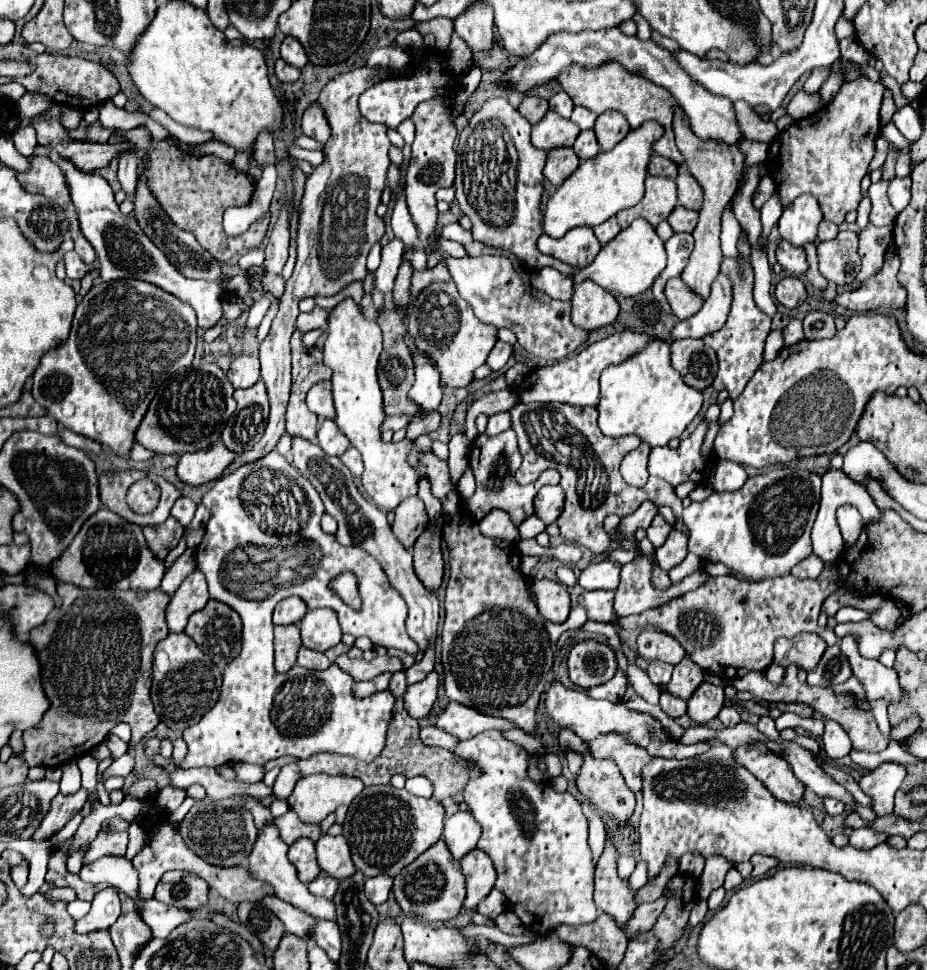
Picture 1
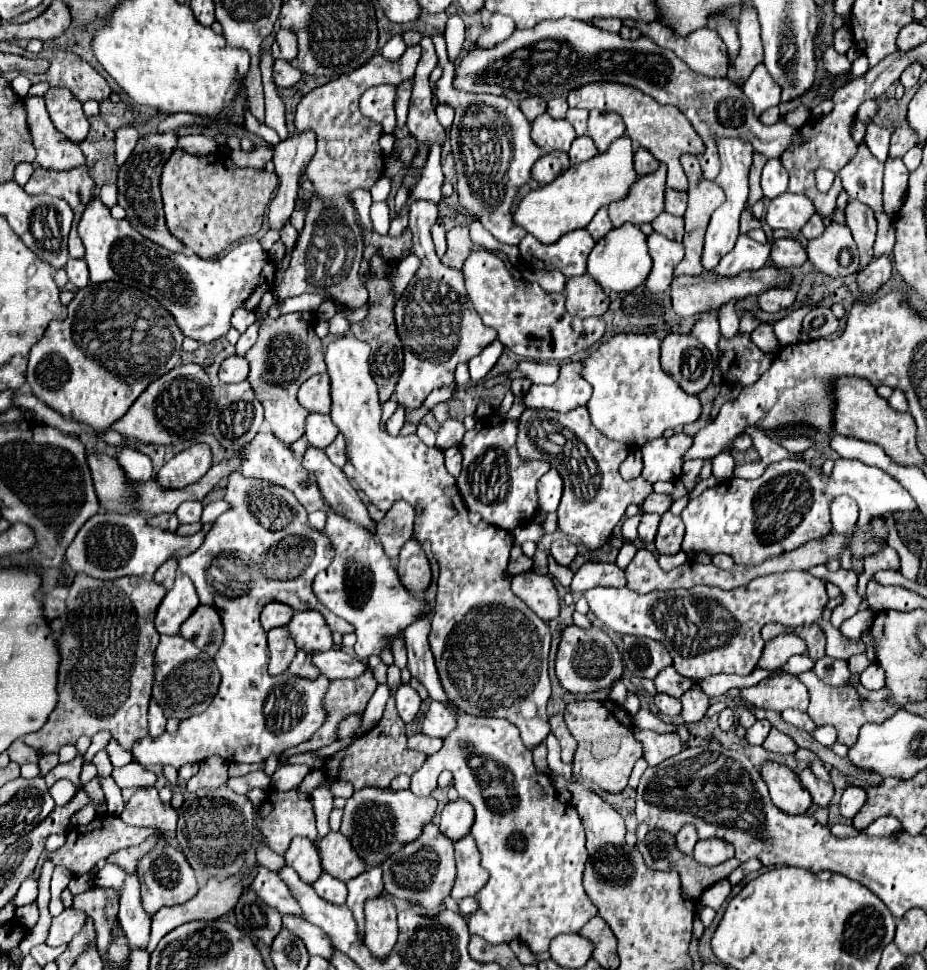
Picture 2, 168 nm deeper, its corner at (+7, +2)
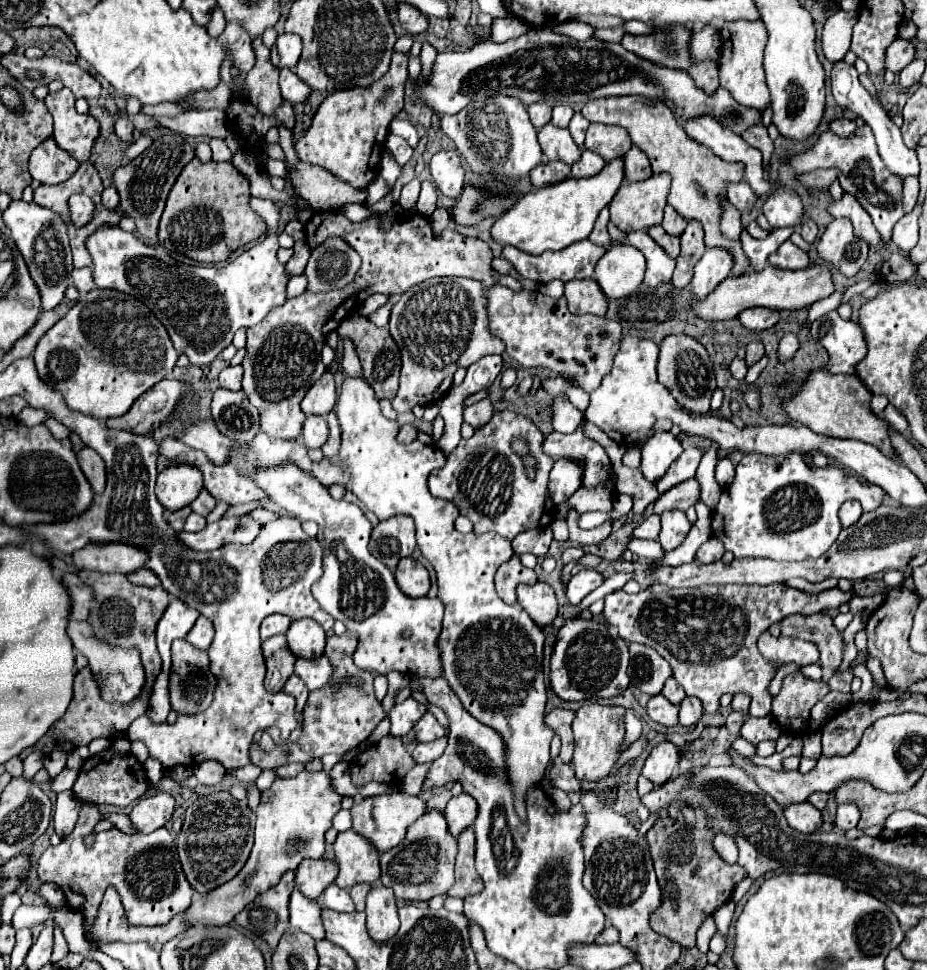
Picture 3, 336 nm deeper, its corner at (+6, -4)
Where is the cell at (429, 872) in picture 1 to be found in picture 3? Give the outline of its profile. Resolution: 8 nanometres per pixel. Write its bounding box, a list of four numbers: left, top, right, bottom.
[382,811,456,901]

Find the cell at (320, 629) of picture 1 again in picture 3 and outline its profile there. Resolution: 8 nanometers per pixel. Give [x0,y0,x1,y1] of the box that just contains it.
[286,619,326,659]

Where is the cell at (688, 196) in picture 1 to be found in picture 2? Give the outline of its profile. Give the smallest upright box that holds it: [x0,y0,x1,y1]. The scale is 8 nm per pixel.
[665,189,687,217]

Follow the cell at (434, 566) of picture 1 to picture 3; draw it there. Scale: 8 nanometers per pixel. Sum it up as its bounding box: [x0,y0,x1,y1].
[394,557,430,597]

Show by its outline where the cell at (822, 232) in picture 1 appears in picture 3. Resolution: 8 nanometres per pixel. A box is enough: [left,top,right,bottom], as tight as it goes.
[800,219,818,243]

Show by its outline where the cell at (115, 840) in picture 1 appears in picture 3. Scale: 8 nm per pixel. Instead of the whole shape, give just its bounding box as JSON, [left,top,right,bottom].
[38,803,192,925]

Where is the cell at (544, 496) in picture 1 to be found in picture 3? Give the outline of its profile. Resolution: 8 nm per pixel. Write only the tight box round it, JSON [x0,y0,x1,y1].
[548,459,582,505]

